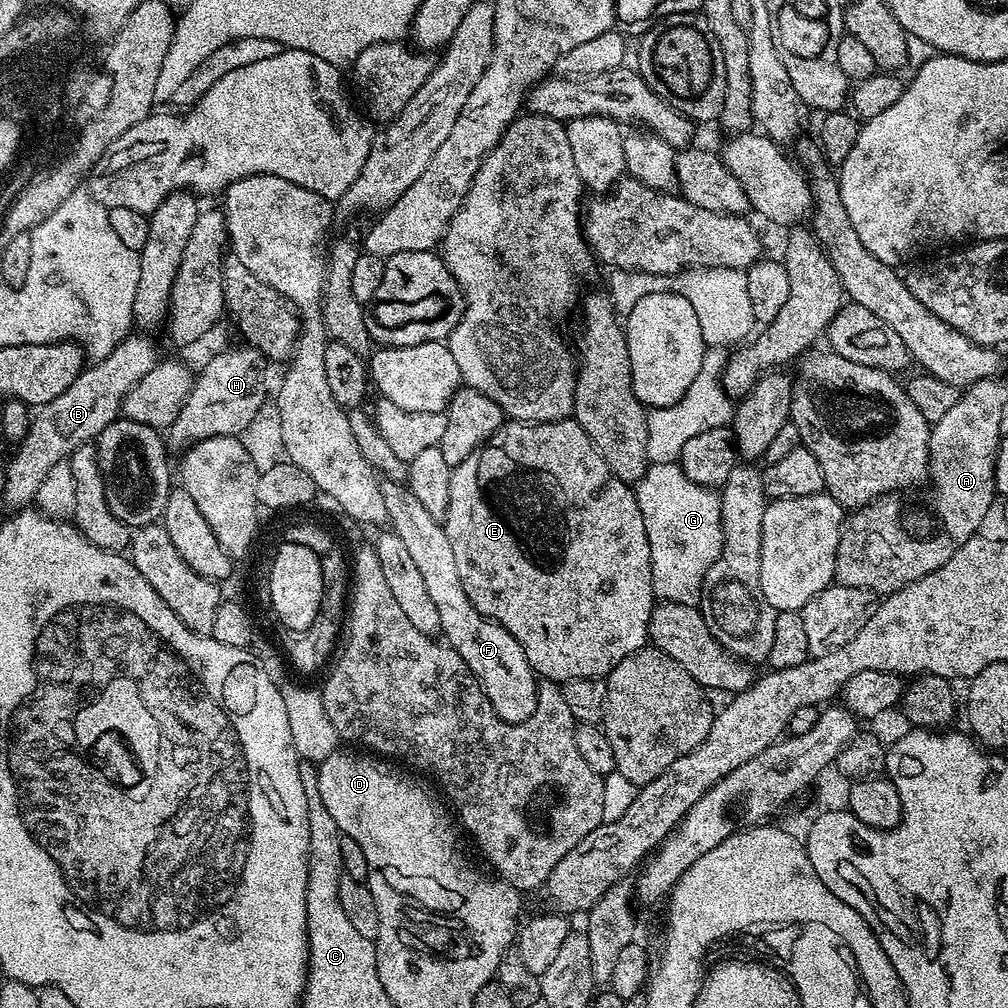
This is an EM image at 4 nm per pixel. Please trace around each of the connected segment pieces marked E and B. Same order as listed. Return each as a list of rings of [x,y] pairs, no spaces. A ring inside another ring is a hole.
[[[575,418],[562,421],[555,420],[549,424],[524,424],[520,420],[501,424],[498,431],[481,448],[474,450],[474,454],[470,454],[470,458],[466,458],[466,462],[462,462],[458,467],[452,469],[450,474],[450,502],[442,523],[446,534],[450,538],[450,547],[454,550],[454,563],[458,569],[458,578],[462,581],[462,590],[466,590],[466,598],[470,598],[474,610],[478,610],[488,620],[493,620],[495,624],[501,624],[515,638],[518,646],[522,646],[522,650],[537,677],[548,682],[563,682],[574,678],[590,678],[591,676],[604,678],[614,670],[614,666],[618,666],[618,662],[622,662],[622,658],[634,654],[649,643],[648,627],[650,626],[652,609],[656,607],[658,597],[652,589],[652,563],[650,562],[650,541],[646,536],[646,522],[642,522],[642,510],[638,510],[638,498],[633,485],[628,484],[625,480],[612,473],[610,466],[606,466],[606,458],[602,458],[602,454],[598,454],[594,442],[590,442],[586,430],[582,430],[582,426]]]
[[[129,334],[123,342],[114,346],[114,350],[106,358],[89,363],[84,371],[78,374],[78,378],[70,382],[70,387],[62,390],[58,398],[54,398],[54,402],[46,402],[35,409],[31,417],[29,432],[24,440],[19,442],[15,449],[17,452],[13,454],[12,461],[9,462],[8,469],[4,472],[4,500],[9,504],[9,509],[27,509],[35,501],[38,486],[42,486],[42,478],[50,474],[51,468],[65,463],[78,446],[95,441],[100,432],[106,430],[106,426],[110,426],[121,415],[120,406],[126,394],[138,381],[146,378],[146,374],[150,374],[150,370],[158,363],[156,348],[148,336],[151,335]]]

